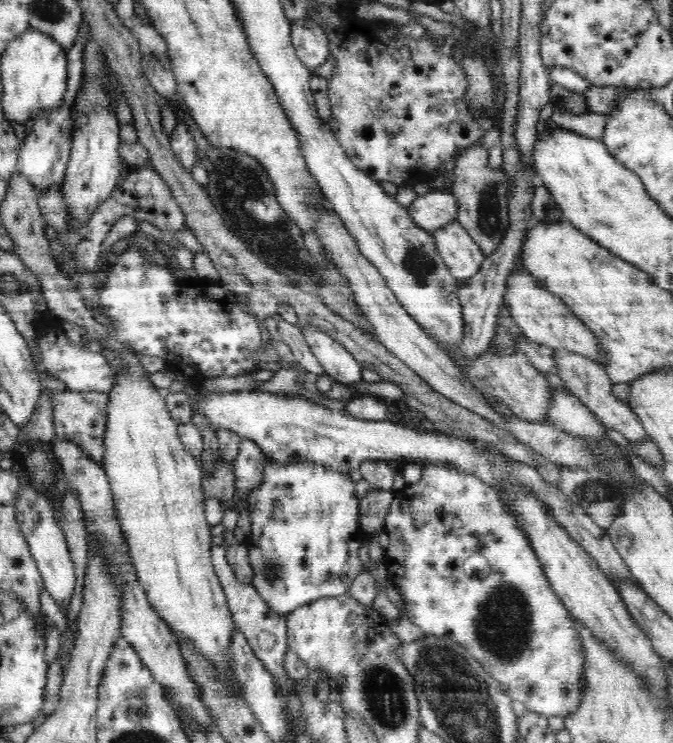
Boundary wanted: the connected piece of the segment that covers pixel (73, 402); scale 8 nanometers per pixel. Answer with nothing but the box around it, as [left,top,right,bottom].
[48,390,108,464]

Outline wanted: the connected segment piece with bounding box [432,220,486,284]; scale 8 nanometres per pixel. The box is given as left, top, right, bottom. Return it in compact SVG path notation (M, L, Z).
M449 222L432 236L443 262L459 284L467 282L480 270L486 257L460 222Z

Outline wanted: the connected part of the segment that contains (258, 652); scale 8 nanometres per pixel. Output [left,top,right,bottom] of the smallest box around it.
[211,545,302,722]

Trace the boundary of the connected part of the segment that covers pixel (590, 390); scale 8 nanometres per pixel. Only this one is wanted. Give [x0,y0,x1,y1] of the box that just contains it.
[555,350,648,443]

